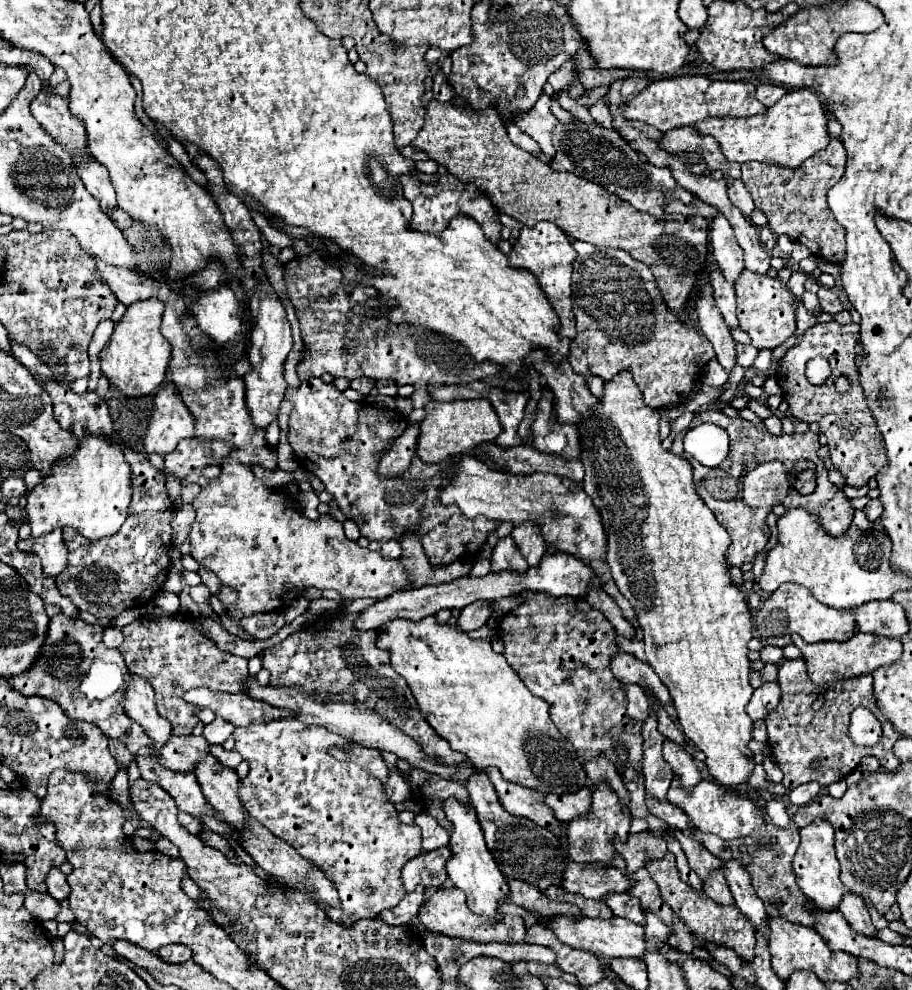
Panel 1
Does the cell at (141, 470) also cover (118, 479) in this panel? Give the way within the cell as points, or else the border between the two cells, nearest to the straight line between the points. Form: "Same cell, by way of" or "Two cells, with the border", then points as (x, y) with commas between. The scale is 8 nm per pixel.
Two cells, with the border (123, 444), (125, 459), (128, 461), (128, 464), (130, 464), (130, 466), (132, 467), (132, 484)

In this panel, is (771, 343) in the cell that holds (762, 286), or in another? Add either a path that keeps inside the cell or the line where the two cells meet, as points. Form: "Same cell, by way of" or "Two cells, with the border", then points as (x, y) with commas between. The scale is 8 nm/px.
Same cell, by way of (766, 315)

